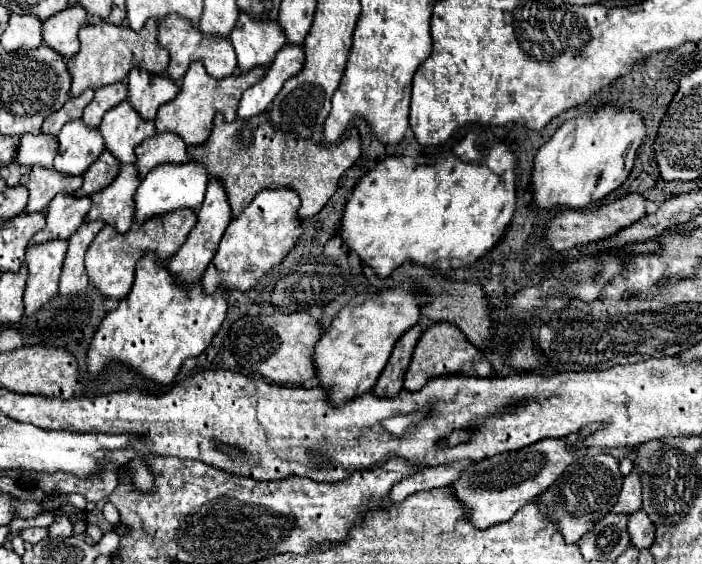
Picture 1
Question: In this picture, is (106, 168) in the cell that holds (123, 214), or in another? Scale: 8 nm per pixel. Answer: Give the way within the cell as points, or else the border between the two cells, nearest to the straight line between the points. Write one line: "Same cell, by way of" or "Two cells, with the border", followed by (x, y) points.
Two cells, with the border (90, 197), (92, 194), (98, 193), (100, 190), (103, 190), (106, 186), (112, 185), (114, 178), (116, 178), (117, 173), (120, 171), (121, 165)

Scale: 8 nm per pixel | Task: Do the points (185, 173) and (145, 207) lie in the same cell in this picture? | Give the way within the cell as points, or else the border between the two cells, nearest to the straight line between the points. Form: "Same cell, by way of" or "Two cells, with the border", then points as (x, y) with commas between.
Same cell, by way of (173, 179)

